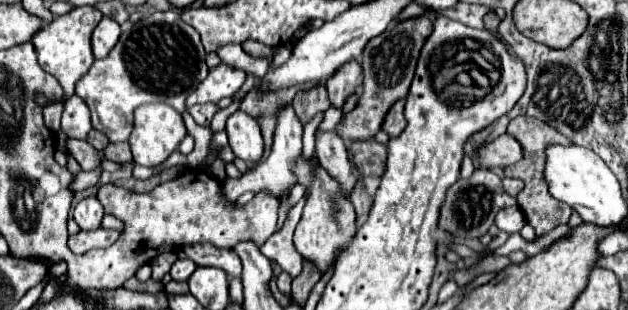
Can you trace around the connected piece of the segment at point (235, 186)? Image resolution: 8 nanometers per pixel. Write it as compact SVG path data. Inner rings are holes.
M286 104L282 108L278 108L276 112L276 130L274 130L274 146L272 146L272 152L266 160L258 162L254 168L250 168L242 178L226 178L224 184L222 184L222 190L224 190L224 196L228 200L236 200L240 194L244 192L260 192L260 190L268 190L270 194L278 196L282 194L284 190L292 188L296 184L294 180L294 174L292 174L292 164L294 160L298 158L298 154L302 152L302 132L304 132L304 126L302 126L302 120L298 118L298 114L294 112L292 104Z

